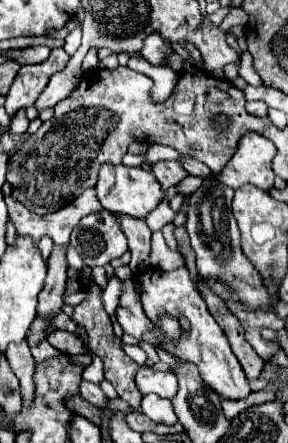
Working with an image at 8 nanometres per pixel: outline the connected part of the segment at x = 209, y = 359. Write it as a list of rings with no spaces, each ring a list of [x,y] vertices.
[[[185,267],[175,271],[161,271],[161,269],[149,269],[143,275],[139,275],[141,283],[141,303],[145,309],[145,315],[151,319],[151,315],[185,315],[191,321],[191,331],[181,333],[179,343],[165,343],[165,349],[173,355],[181,357],[183,361],[191,361],[199,367],[201,379],[223,399],[245,399],[251,393],[249,381],[243,375],[243,369],[239,367],[239,361],[235,355],[231,355],[231,347],[227,343],[227,337],[223,335],[223,329],[211,319],[211,313],[207,311],[205,301],[197,293],[197,289],[191,283],[189,271]]]

